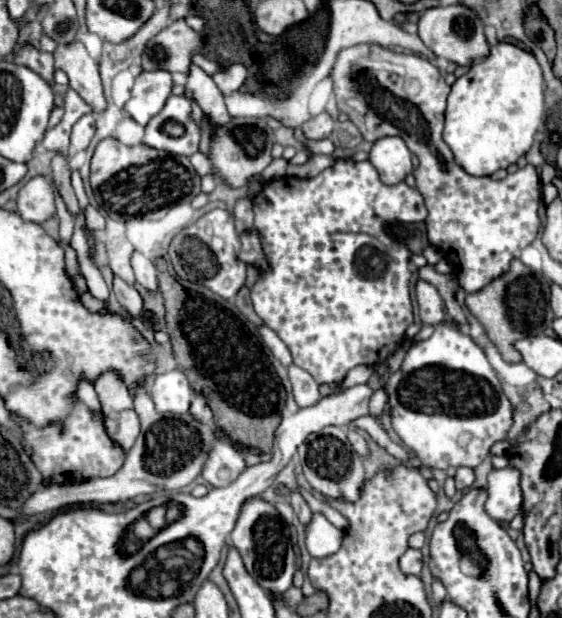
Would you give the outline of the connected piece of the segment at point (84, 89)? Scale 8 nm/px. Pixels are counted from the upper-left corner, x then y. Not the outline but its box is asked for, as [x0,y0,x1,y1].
[54,40,106,110]

